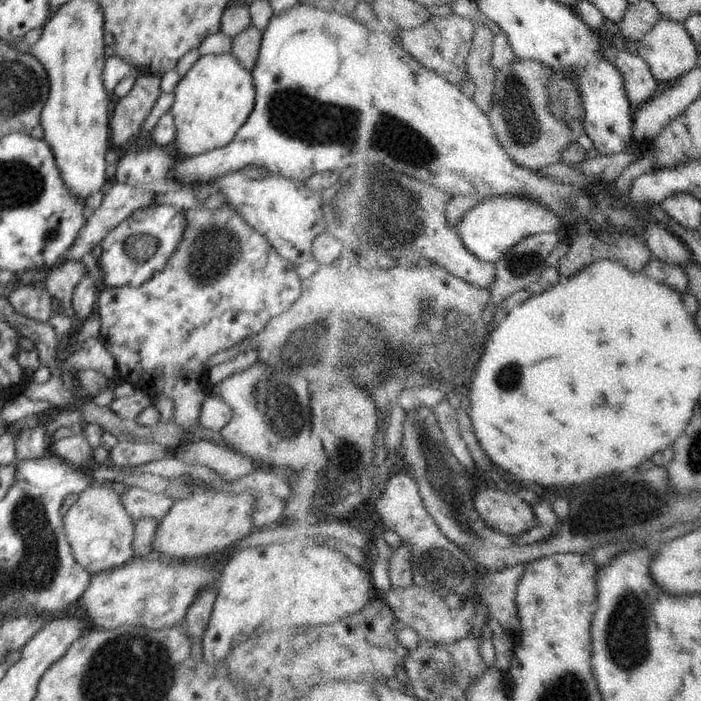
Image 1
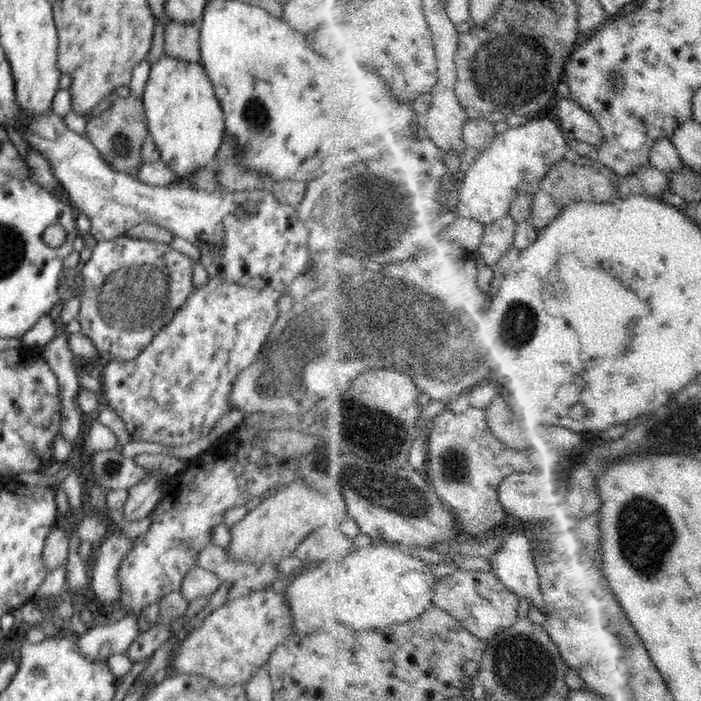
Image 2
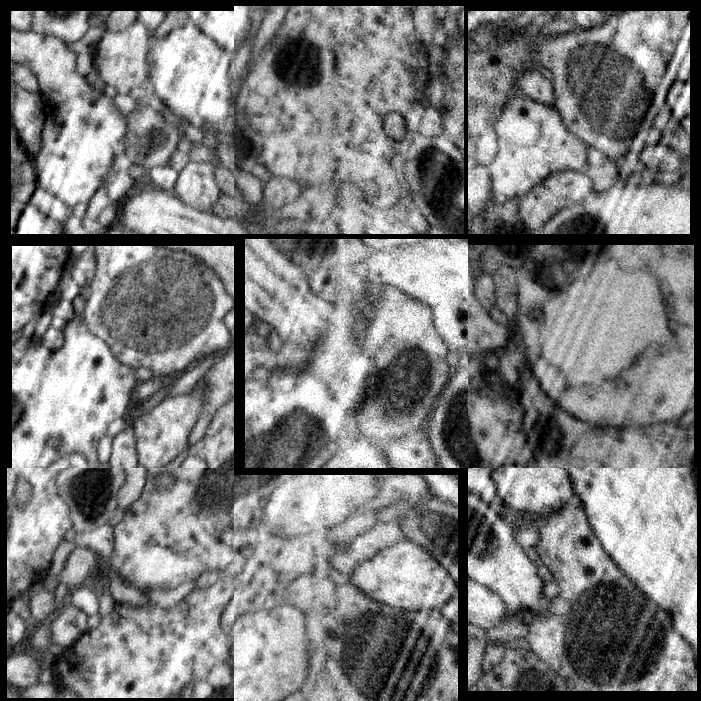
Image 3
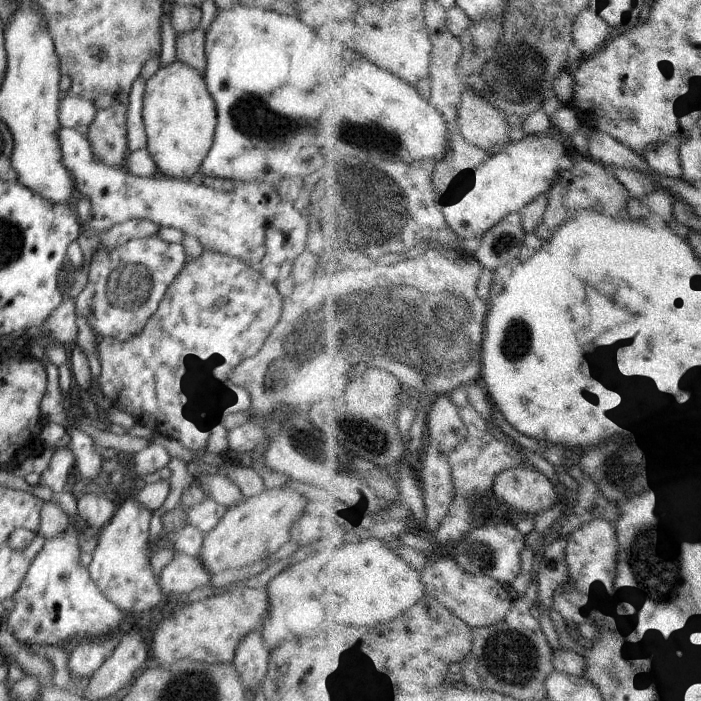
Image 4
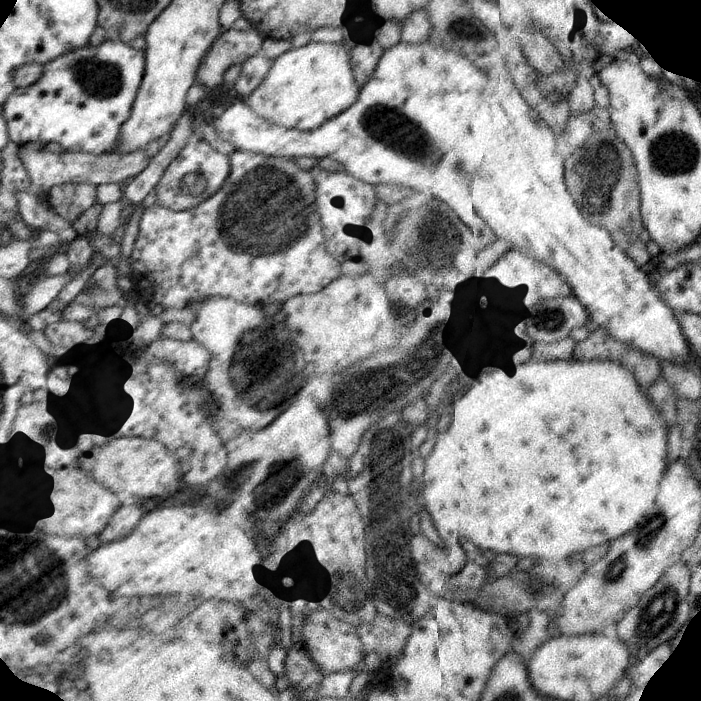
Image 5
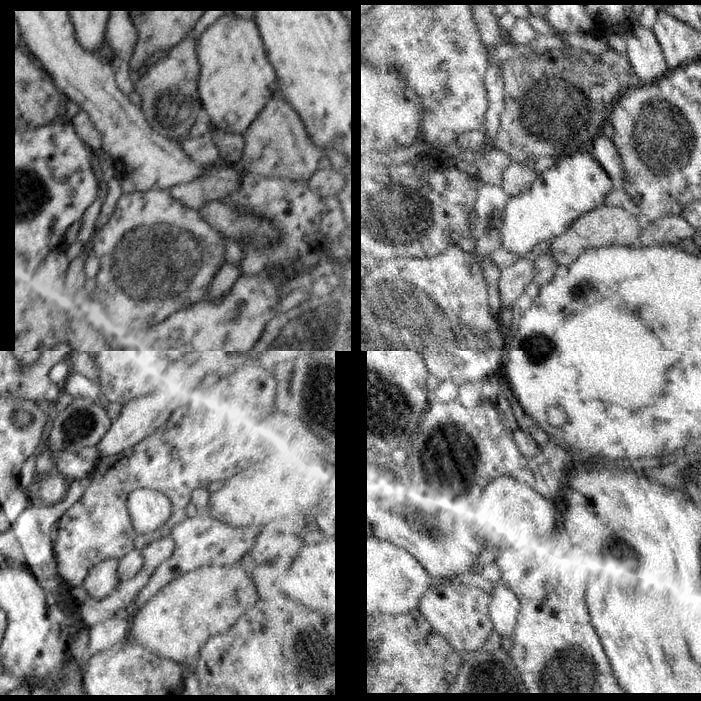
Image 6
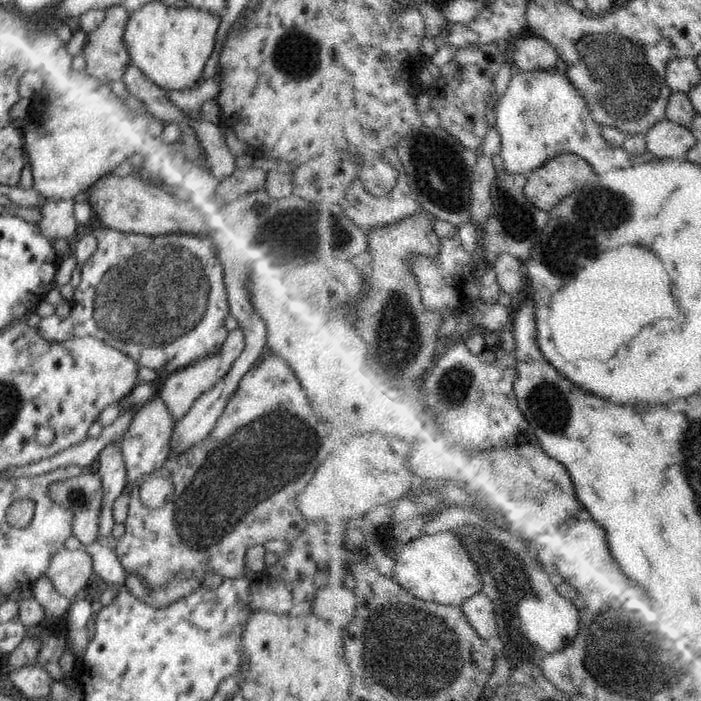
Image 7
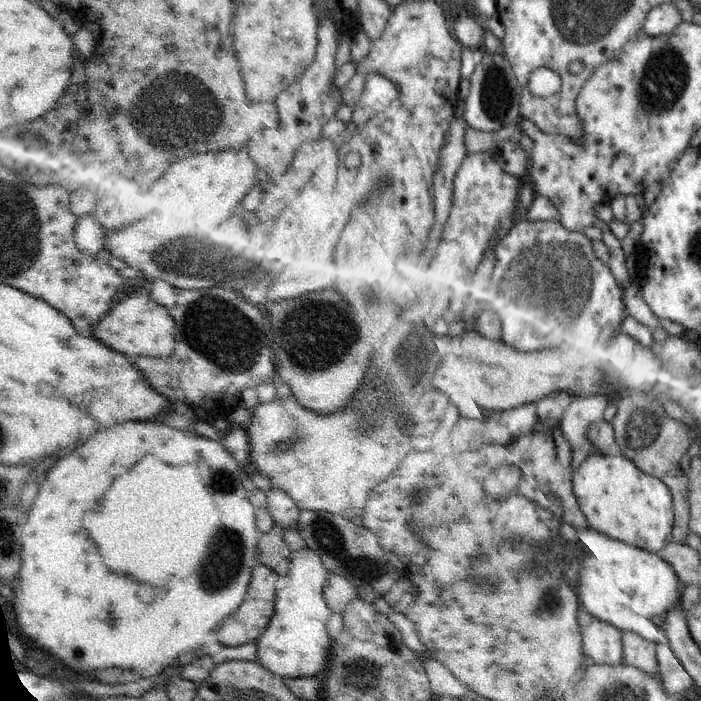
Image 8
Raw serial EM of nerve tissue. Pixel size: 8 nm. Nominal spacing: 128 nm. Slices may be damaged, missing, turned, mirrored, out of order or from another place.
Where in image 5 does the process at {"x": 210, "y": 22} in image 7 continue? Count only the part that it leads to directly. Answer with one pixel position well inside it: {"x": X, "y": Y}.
{"x": 309, "y": 86}

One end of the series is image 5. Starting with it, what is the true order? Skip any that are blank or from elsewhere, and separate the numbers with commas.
5, 1, 4, 2, 6, 8, 3, 7

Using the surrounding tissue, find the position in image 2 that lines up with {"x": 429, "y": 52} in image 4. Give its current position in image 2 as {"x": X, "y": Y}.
{"x": 426, "y": 46}

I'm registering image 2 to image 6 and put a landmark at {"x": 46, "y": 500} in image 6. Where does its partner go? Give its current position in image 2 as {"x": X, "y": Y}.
{"x": 89, "y": 558}

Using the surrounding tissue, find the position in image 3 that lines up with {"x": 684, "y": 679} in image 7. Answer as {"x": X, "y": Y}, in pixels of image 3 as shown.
{"x": 673, "y": 667}

